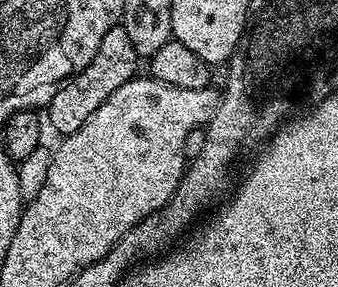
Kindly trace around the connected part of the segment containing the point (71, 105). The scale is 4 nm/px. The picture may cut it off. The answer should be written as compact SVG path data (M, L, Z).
M122 24L115 25L107 32L105 39L101 39L101 47L97 55L93 55L91 62L80 73L67 78L55 92L53 99L47 102L45 112L49 125L51 120L52 127L59 135L77 131L77 127L81 127L81 123L85 123L85 119L89 119L89 115L93 115L93 111L97 111L97 107L101 107L101 103L105 103L105 99L109 99L109 95L117 91L117 87L125 87L125 83L135 80L140 72L139 64L141 58L133 47L133 42L129 40L129 35L123 30Z

